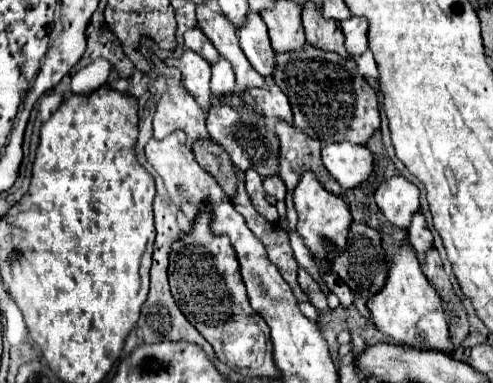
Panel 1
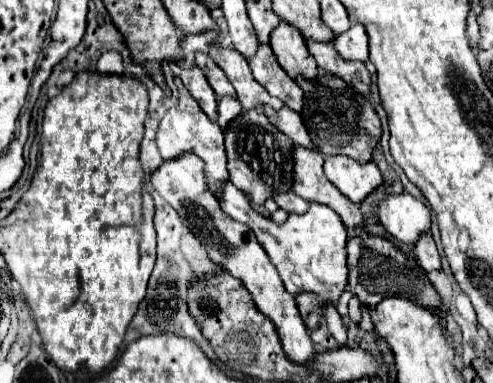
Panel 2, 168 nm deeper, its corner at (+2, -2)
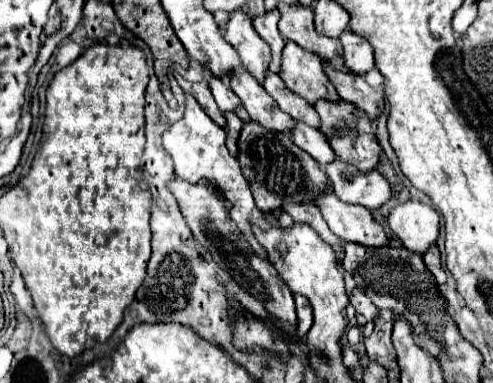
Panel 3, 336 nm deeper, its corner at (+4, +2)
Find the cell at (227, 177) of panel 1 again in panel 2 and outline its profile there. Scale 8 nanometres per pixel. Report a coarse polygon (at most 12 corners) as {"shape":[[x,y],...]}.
{"shape":[[234,184],[220,204],[252,228],[284,288],[320,306],[346,288],[346,228],[310,204],[278,226]]}

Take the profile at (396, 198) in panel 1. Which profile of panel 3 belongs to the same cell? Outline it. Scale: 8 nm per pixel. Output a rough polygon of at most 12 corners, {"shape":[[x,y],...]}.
{"shape":[[408,200],[388,226],[404,248],[422,254],[438,238],[438,212]]}

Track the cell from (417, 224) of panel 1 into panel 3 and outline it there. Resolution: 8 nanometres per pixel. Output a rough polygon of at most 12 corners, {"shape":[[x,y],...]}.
{"shape":[[436,246],[422,254],[426,268],[438,284],[446,282],[446,272],[440,264]]}

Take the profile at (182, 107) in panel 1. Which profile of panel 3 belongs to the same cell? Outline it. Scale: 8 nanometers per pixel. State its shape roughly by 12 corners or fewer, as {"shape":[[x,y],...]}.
{"shape":[[186,94],[186,110],[162,136],[174,172],[210,180],[232,202],[230,216],[266,258],[250,224],[256,208],[220,128]]}

